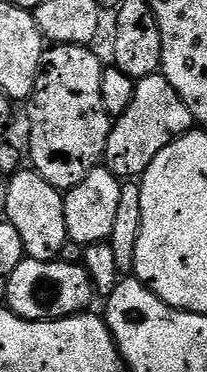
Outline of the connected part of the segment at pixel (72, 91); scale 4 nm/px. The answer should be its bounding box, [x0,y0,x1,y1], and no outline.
[30,45,114,193]

